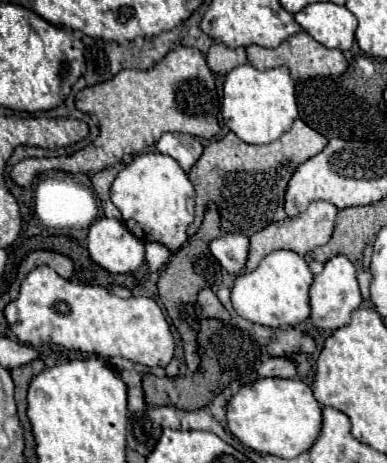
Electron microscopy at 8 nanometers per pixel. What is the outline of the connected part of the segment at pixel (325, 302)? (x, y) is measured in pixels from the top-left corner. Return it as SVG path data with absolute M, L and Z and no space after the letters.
M337 255L325 263L325 269L315 277L311 285L311 321L319 329L335 331L349 323L351 313L361 305L361 301L363 299L357 285L355 265L345 255Z

